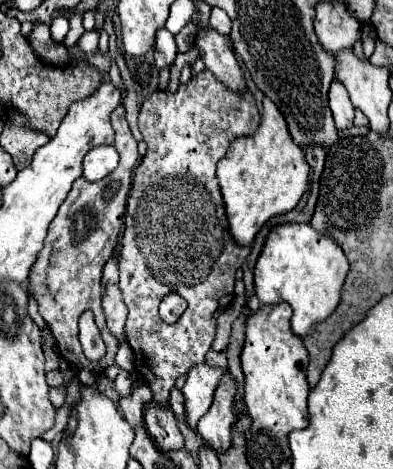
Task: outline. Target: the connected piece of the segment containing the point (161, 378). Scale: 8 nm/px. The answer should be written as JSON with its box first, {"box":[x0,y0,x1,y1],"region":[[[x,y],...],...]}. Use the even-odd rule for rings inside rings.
{"box":[118,70,260,404],"region":[[[204,70],[196,76],[192,76],[186,84],[180,84],[176,92],[152,92],[150,96],[146,96],[142,108],[140,108],[140,132],[144,136],[144,142],[148,146],[148,152],[146,156],[140,160],[140,164],[136,166],[134,170],[134,178],[132,178],[132,190],[128,194],[128,202],[126,202],[126,214],[124,214],[124,234],[122,234],[122,240],[120,240],[120,258],[118,258],[118,264],[120,264],[120,290],[122,290],[122,296],[124,296],[124,304],[128,306],[128,322],[126,322],[126,340],[130,344],[130,348],[134,350],[134,358],[136,358],[136,368],[142,372],[142,376],[146,378],[148,386],[152,388],[152,394],[154,394],[154,402],[158,404],[168,404],[168,396],[170,396],[170,390],[174,388],[174,382],[178,376],[186,374],[194,364],[198,362],[204,362],[204,356],[214,340],[214,334],[216,334],[216,318],[220,312],[226,310],[226,306],[232,302],[234,298],[234,274],[236,270],[242,266],[242,262],[246,260],[246,256],[250,254],[250,246],[242,248],[242,246],[236,246],[236,242],[232,242],[232,234],[228,230],[228,218],[226,218],[226,210],[224,210],[224,202],[220,198],[220,186],[218,186],[218,178],[216,178],[216,164],[218,160],[228,152],[230,148],[230,142],[236,140],[238,136],[246,136],[246,134],[254,134],[256,128],[258,128],[258,122],[260,122],[260,114],[258,114],[258,108],[256,108],[256,102],[254,102],[254,96],[246,90],[242,94],[226,88],[222,82],[218,82],[218,78],[210,72],[210,70]],[[170,292],[176,292],[180,294],[186,302],[188,302],[188,308],[186,312],[178,318],[178,322],[174,324],[166,324],[164,320],[160,320],[158,316],[158,304],[162,302],[164,296],[168,296]]]}

